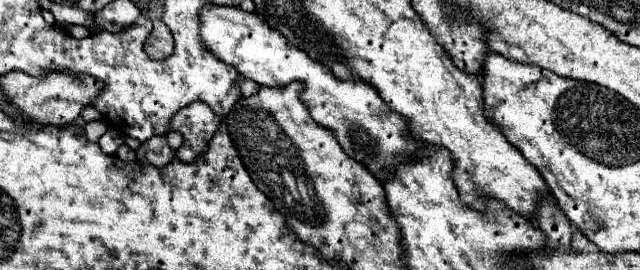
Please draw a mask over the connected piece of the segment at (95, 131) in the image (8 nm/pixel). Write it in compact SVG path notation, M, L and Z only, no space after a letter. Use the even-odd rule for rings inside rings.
M88 122L86 128L84 128L86 138L88 138L90 142L98 142L100 136L102 136L106 130L108 130L108 126L106 126L104 122Z

